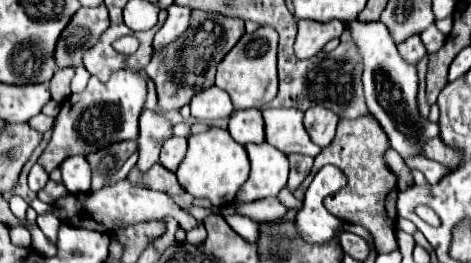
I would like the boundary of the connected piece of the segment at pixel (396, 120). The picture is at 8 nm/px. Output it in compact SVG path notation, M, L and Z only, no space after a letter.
M350 21L346 23L346 29L350 31L358 53L362 55L364 61L364 73L362 73L362 83L364 83L364 95L366 95L366 105L370 113L378 119L382 129L386 131L390 139L390 147L396 149L404 159L422 155L422 149L426 141L432 137L438 137L438 123L432 123L420 115L418 109L418 75L416 67L408 65L400 55L398 49L386 29L380 21L374 23L362 23L362 21Z

